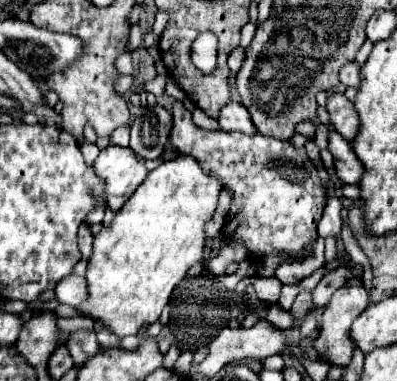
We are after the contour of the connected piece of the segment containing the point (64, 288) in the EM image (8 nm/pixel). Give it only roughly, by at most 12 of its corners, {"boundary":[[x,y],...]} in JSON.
{"boundary":[[70,273],[56,283],[60,303],[86,301],[86,279]]}

